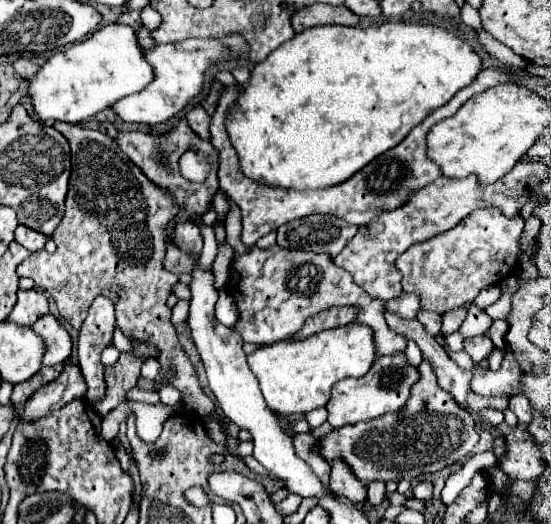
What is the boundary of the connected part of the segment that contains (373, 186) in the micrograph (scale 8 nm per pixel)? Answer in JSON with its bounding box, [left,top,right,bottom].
[210,69,514,245]

